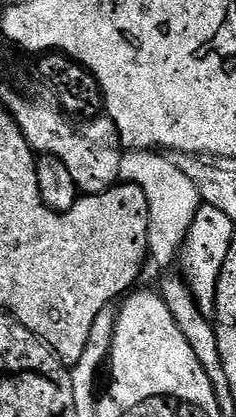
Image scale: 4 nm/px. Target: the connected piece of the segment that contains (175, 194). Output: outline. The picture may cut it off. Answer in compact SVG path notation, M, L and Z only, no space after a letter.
M136 150L123 153L120 164L120 179L139 186L148 196L148 212L150 213L150 252L149 265L158 270L166 270L177 263L180 251L188 232L192 228L192 220L196 216L200 199L196 192L196 184L180 172L169 160L169 157L152 150Z

